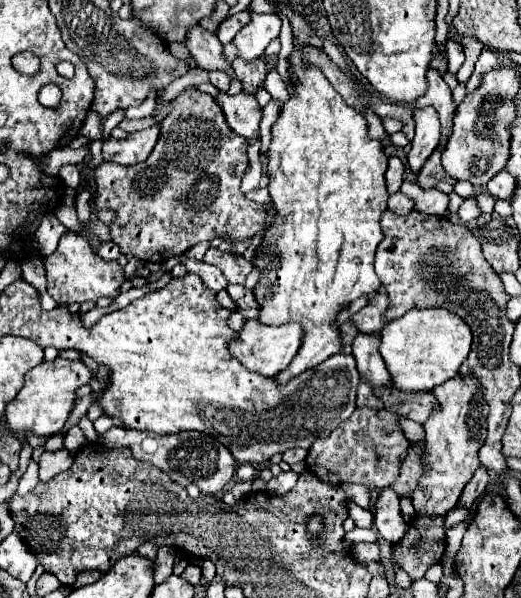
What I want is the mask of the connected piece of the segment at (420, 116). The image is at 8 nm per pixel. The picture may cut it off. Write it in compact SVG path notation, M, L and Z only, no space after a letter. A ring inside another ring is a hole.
M416 107L414 123L416 123L416 135L412 139L412 151L408 153L408 165L412 171L418 171L440 141L438 113L434 111L434 107L424 107L424 109Z

